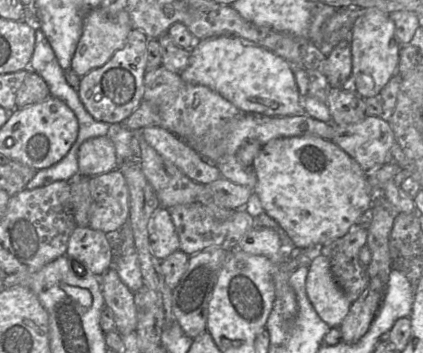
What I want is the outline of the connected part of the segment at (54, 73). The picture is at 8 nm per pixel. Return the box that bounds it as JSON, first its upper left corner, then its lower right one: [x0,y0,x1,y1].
[29,29,70,85]

